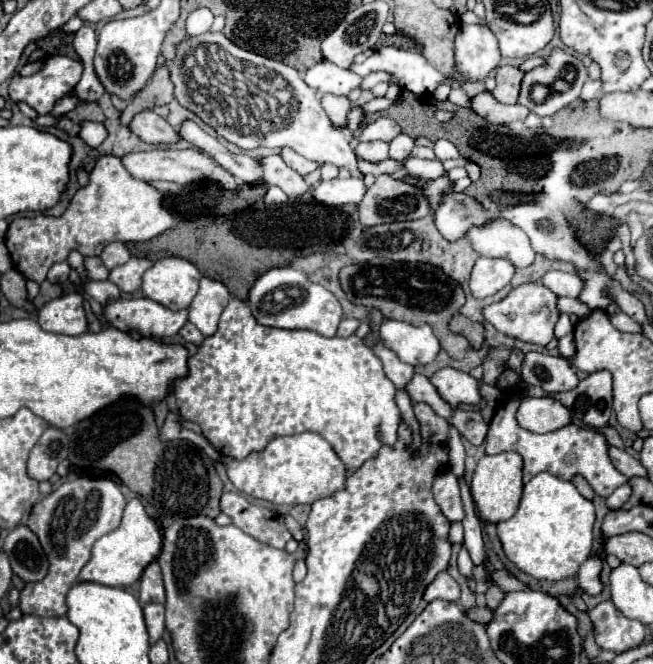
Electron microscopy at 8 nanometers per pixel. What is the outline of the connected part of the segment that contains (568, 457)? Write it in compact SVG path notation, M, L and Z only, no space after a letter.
M508 398L494 414L490 422L490 430L486 436L486 452L498 454L506 450L516 450L524 458L524 482L528 482L532 476L540 472L550 472L552 476L558 476L562 480L570 480L572 476L580 474L588 480L588 484L594 488L596 494L608 498L618 486L626 484L628 478L620 474L614 464L608 458L608 442L598 430L588 430L582 426L564 426L548 434L534 434L516 422L516 406L520 404L520 398Z

